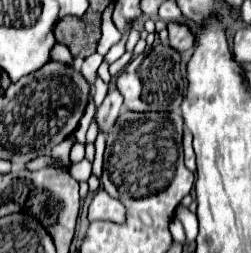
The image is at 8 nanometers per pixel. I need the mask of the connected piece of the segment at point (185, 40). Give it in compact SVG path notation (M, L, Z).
M170 22L168 24L168 40L170 40L170 46L176 48L178 52L186 52L194 46L194 36L192 36L190 28L184 24Z

